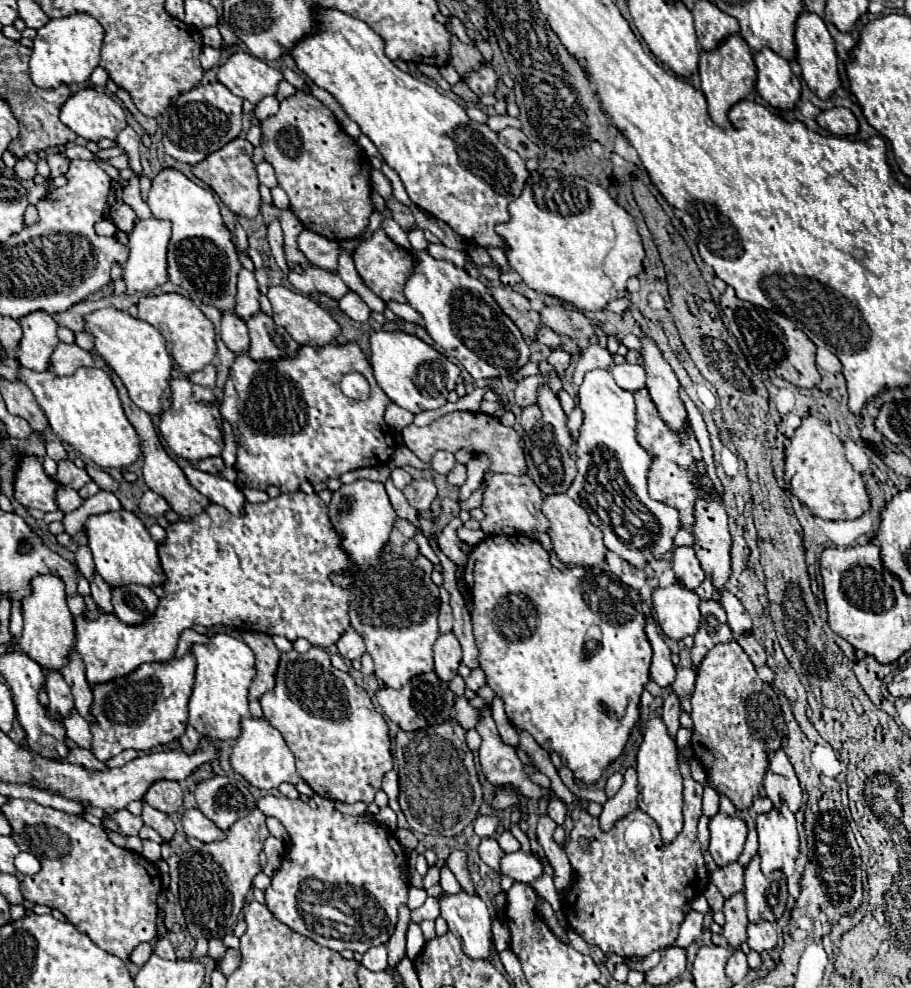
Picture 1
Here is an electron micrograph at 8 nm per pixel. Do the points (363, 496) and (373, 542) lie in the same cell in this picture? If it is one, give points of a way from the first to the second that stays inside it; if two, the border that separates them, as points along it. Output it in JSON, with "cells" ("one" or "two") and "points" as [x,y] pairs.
{"cells":"one","points":[[362,520]]}

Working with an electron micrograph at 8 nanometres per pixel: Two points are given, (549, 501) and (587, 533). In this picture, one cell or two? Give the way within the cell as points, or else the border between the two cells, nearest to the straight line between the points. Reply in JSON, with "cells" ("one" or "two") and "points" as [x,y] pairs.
{"cells":"one","points":[[565,519]]}

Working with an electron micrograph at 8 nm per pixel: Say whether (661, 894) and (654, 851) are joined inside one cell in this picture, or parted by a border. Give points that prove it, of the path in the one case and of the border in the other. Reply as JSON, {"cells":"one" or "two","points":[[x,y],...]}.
{"cells":"one","points":[[657,873]]}

